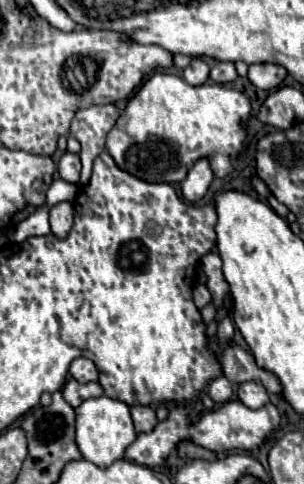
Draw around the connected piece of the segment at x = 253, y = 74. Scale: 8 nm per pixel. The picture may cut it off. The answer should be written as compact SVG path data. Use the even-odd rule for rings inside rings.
M258 63L258 65L248 65L248 79L254 87L258 89L274 89L278 87L286 77L286 69L280 65L272 63Z

